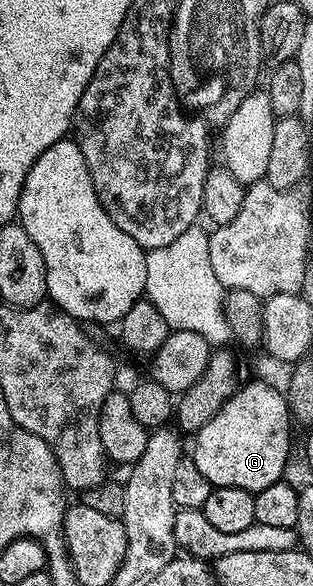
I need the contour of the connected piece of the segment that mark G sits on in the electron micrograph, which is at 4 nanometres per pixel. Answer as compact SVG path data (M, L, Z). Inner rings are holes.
M256 381L238 386L233 396L225 402L203 425L203 429L195 432L197 439L193 443L191 458L195 465L199 465L199 473L207 477L207 481L214 487L234 487L235 489L247 489L254 493L267 489L267 485L275 485L282 482L285 471L285 462L289 459L289 423L291 424L291 408L288 398L282 392L271 389L271 385L263 385Z

